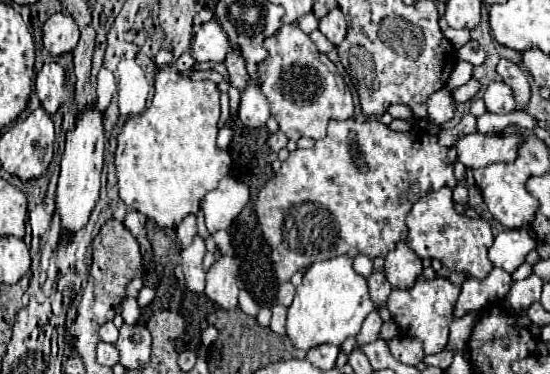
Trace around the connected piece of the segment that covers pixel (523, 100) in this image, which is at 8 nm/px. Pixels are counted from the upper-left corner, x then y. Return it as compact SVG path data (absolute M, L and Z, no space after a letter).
M500 59L496 71L504 79L504 83L512 87L514 97L518 99L518 109L524 109L524 105L530 101L530 85L528 85L524 71L508 59Z

